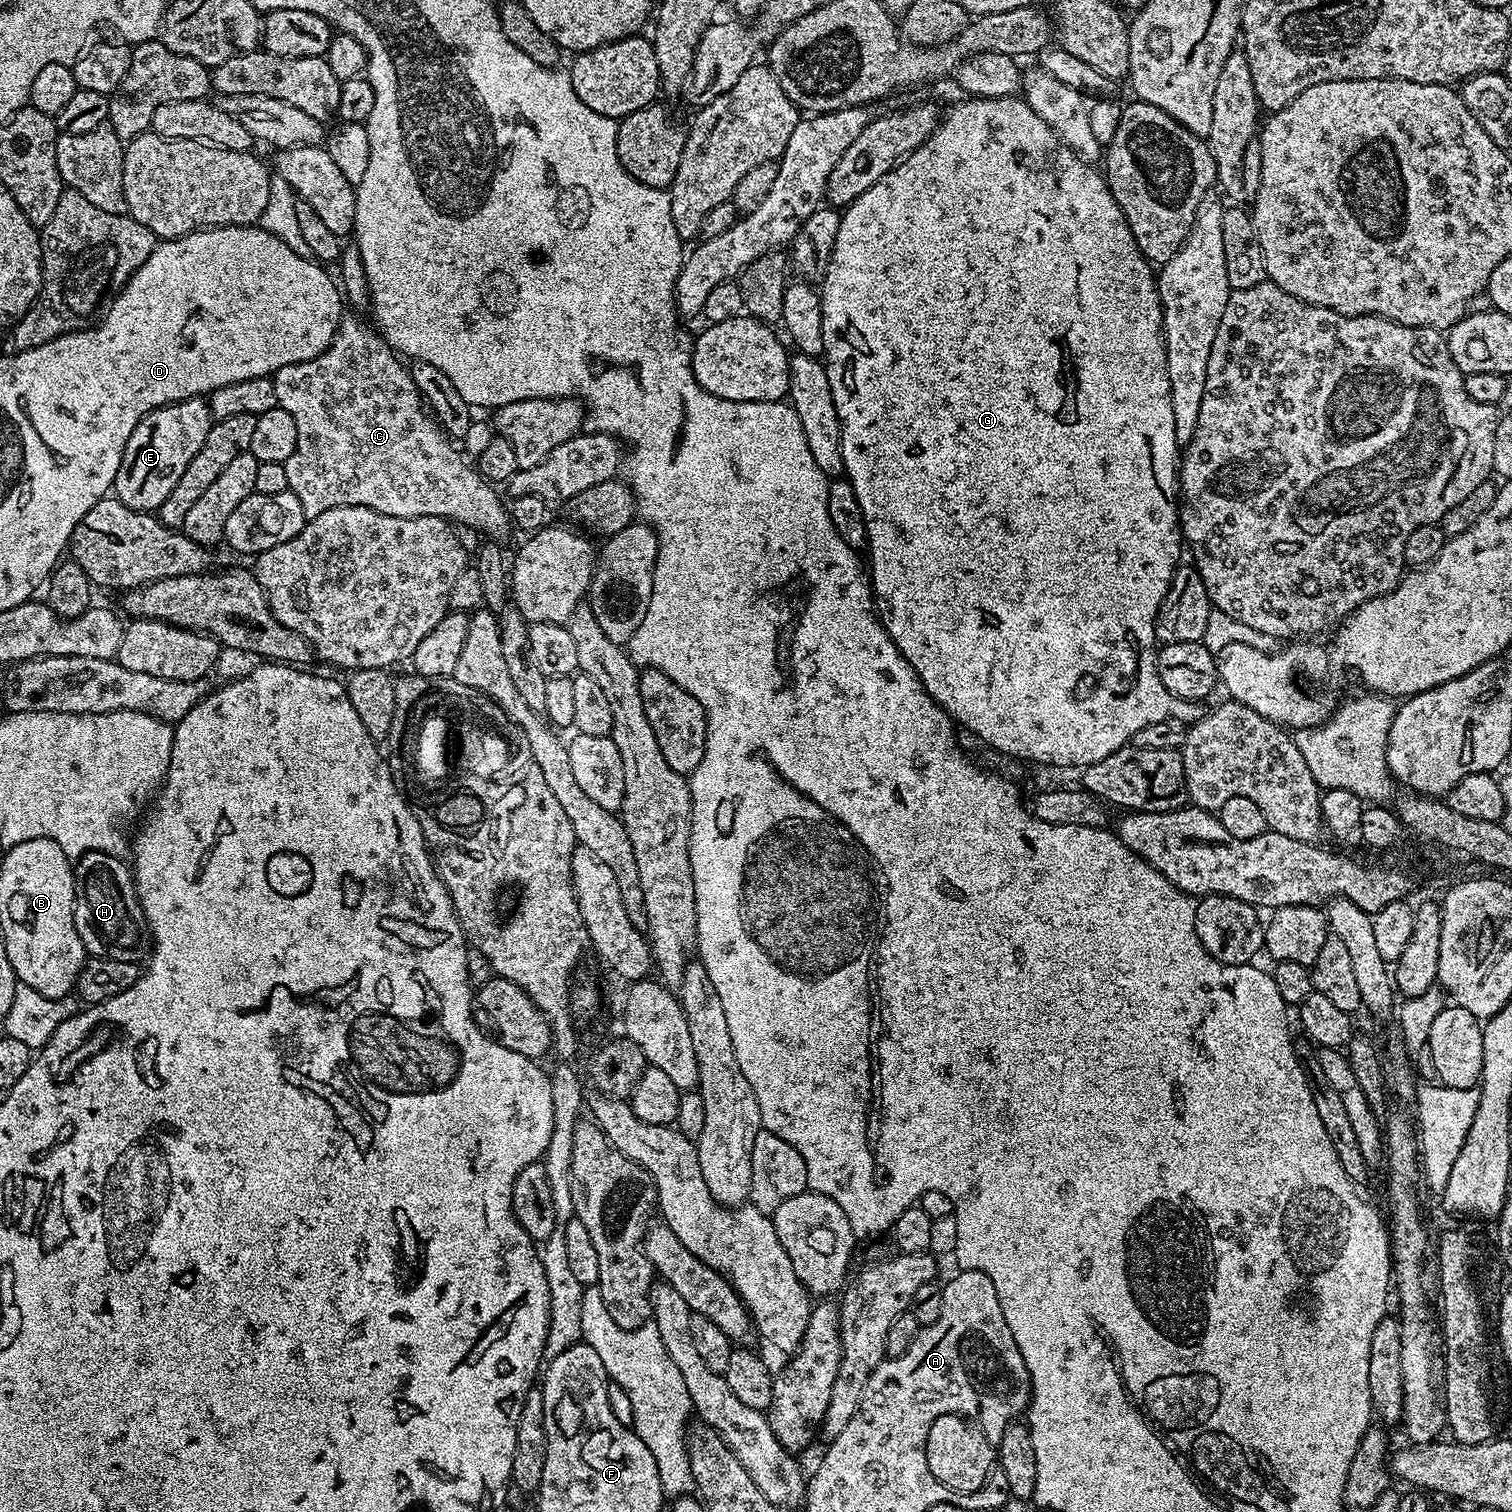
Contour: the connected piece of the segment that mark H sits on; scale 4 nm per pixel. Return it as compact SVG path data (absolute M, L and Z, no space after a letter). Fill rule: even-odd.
M88 852L81 858L77 859L74 864L74 875L76 878L76 901L74 902L74 926L78 930L78 938L82 938L84 943L84 951L89 957L110 958L111 960L121 960L122 962L140 962L149 955L150 952L150 933L148 931L148 923L144 917L144 911L140 905L140 899L136 893L136 882L133 873L123 864L124 861L119 855L112 855L106 852Z

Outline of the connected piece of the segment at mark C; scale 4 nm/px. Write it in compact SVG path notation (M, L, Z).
M341 315L340 325L336 328L334 338L330 346L322 354L310 358L306 362L298 362L290 366L282 366L271 377L274 382L274 394L276 403L290 418L294 418L294 426L298 426L298 446L294 446L294 454L284 461L286 466L286 478L288 479L288 491L292 492L302 502L302 510L305 517L311 518L322 514L331 508L338 506L362 506L382 514L390 514L398 518L414 518L415 516L443 516L449 522L457 525L472 528L480 533L481 537L492 542L504 542L508 536L508 531L513 531L514 525L510 515L510 508L507 503L500 501L500 496L495 487L489 484L475 467L472 468L467 459L458 451L454 445L448 441L448 436L443 427L435 419L428 417L428 412L424 409L425 397L419 388L412 381L412 373L406 367L405 361L388 345L387 340L380 335L375 327L370 326L364 320L359 320L356 316Z

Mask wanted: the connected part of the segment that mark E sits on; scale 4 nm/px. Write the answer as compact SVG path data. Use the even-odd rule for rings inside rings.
M199 396L155 408L143 416L124 447L114 485L116 499L135 512L155 513L166 502L170 490L174 490L178 478L182 478L186 466L190 466L194 454L202 450L202 442L206 442L213 423L207 399Z

